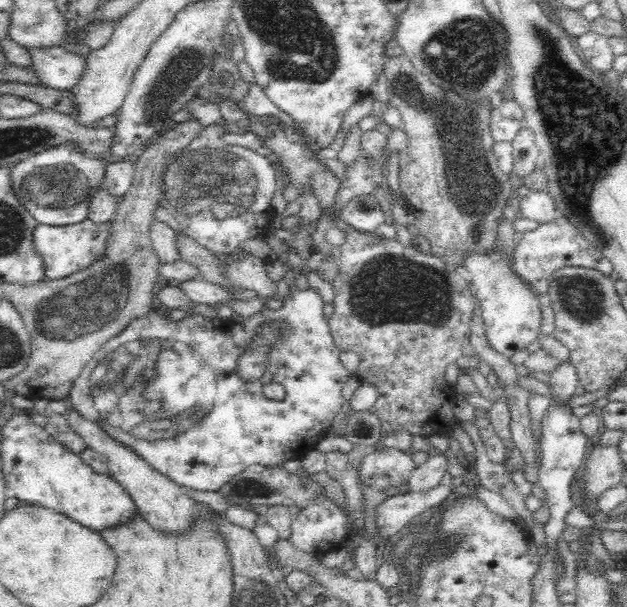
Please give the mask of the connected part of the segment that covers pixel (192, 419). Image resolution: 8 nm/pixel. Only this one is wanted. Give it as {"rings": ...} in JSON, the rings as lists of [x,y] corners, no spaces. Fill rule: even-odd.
{"rings":[[[309,288],[306,290],[296,290],[289,299],[286,299],[283,302],[283,305],[279,309],[270,310],[262,308],[257,313],[250,317],[244,318],[243,323],[237,323],[234,319],[234,323],[232,323],[232,326],[228,328],[228,330],[220,330],[218,328],[218,324],[220,324],[220,320],[208,320],[206,324],[204,324],[204,315],[201,314],[194,314],[192,316],[185,316],[183,319],[178,320],[178,322],[173,322],[172,320],[169,320],[166,315],[162,315],[162,313],[158,313],[158,310],[168,310],[168,308],[165,308],[164,306],[155,305],[152,310],[148,310],[148,314],[144,314],[142,318],[136,318],[136,320],[132,320],[130,324],[128,324],[127,328],[124,328],[124,331],[121,331],[115,338],[112,338],[111,340],[106,341],[96,352],[95,355],[91,358],[90,362],[81,370],[81,373],[78,375],[78,378],[73,382],[72,388],[70,389],[70,402],[72,402],[72,408],[80,414],[80,416],[88,421],[92,421],[96,423],[96,425],[100,426],[102,430],[106,434],[108,434],[109,437],[114,438],[116,442],[123,444],[124,446],[130,447],[144,462],[148,463],[154,470],[157,470],[160,472],[160,474],[163,474],[165,477],[170,478],[170,480],[174,481],[177,485],[180,486],[180,488],[183,489],[195,489],[200,491],[216,491],[221,486],[224,486],[232,476],[236,476],[236,474],[240,474],[244,468],[248,468],[248,466],[253,464],[261,464],[265,467],[273,467],[282,465],[288,460],[292,460],[294,458],[301,458],[303,457],[308,451],[311,451],[313,448],[315,448],[318,441],[322,439],[322,437],[327,433],[330,432],[330,424],[332,424],[332,420],[336,418],[336,415],[339,411],[342,410],[342,405],[345,403],[344,398],[342,397],[342,388],[344,388],[344,383],[348,380],[348,370],[340,363],[340,358],[338,357],[338,354],[340,354],[341,350],[336,347],[336,343],[334,343],[334,337],[332,337],[331,329],[329,328],[329,321],[327,317],[323,314],[324,303],[322,303],[322,300],[320,300],[320,295],[314,291],[314,289]],[[266,326],[278,326],[279,336],[277,337],[277,340],[272,342],[272,344],[268,344],[268,348],[266,348],[266,370],[264,370],[264,374],[260,376],[260,378],[256,378],[256,380],[250,380],[248,382],[247,380],[244,380],[237,372],[236,367],[238,364],[238,359],[240,358],[241,354],[244,354],[248,349],[249,346],[253,343],[254,338],[256,338],[256,334],[260,332],[260,330],[264,330]],[[270,382],[278,382],[282,384],[285,387],[285,397],[281,401],[272,401],[268,400],[264,393],[262,392],[262,388],[264,388],[265,384],[270,384]],[[134,430],[138,430],[138,436],[135,436],[132,434],[134,433]],[[162,430],[171,430],[176,432],[175,437],[171,437],[169,439],[157,439],[152,437],[153,433],[156,431],[162,431]]]}

